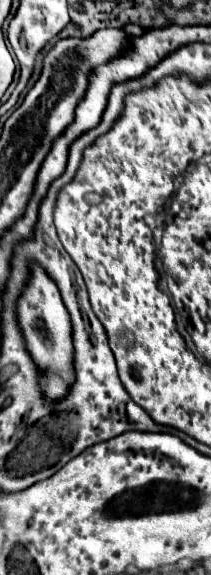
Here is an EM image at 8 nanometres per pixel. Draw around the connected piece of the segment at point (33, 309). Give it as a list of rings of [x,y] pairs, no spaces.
[[[39,266],[31,268],[31,280],[23,290],[23,296],[19,298],[17,312],[19,312],[19,324],[27,340],[27,348],[35,364],[39,364],[39,368],[45,372],[45,378],[41,380],[45,396],[49,400],[65,396],[67,388],[75,378],[71,368],[71,322],[55,282],[51,282],[51,278]]]

